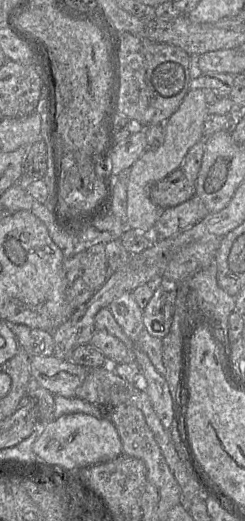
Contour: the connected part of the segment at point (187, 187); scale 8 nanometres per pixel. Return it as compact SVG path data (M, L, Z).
M177 169L149 188L149 198L160 210L175 207L194 196L194 185Z

